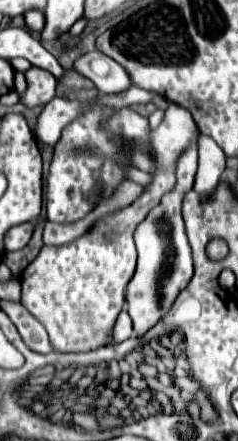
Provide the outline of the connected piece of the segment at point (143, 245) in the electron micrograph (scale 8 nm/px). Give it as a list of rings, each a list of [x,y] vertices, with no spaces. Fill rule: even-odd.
[[[194,141],[194,145],[178,161],[174,189],[162,197],[158,207],[154,207],[134,231],[134,241],[138,249],[138,267],[134,277],[128,283],[126,301],[128,301],[128,313],[134,321],[134,331],[138,337],[142,337],[148,329],[152,329],[170,311],[176,297],[190,283],[194,275],[192,253],[184,233],[184,221],[182,221],[182,199],[194,187],[196,159],[198,159],[196,149],[198,145]]]

